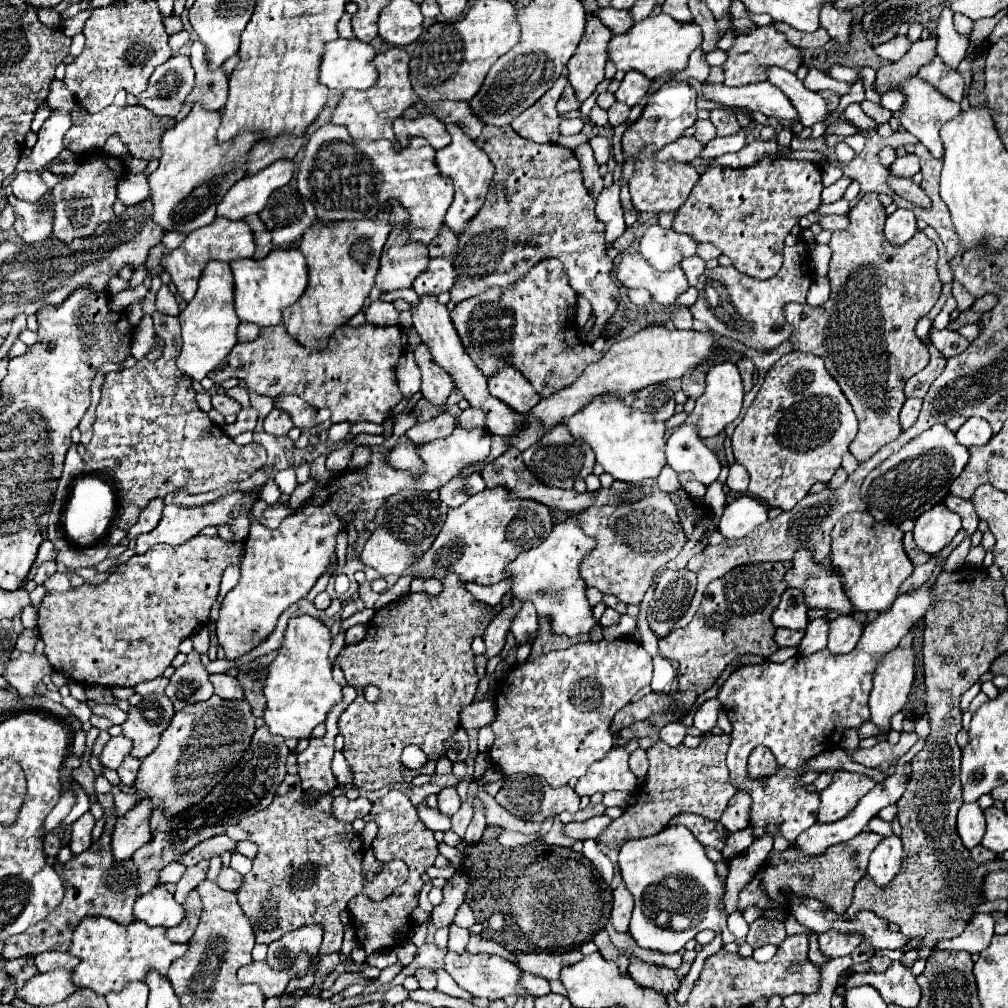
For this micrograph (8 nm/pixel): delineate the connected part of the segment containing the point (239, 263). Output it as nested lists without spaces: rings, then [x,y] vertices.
[[[297,248],[273,250],[263,260],[243,258],[229,262],[235,278],[235,312],[239,320],[257,326],[273,326],[281,322],[281,310],[299,300],[307,286],[307,264]]]

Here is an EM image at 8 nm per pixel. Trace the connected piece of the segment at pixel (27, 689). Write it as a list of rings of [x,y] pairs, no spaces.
[[[21,654],[19,658],[11,658],[5,664],[5,672],[3,678],[17,688],[17,692],[25,698],[25,696],[33,696],[35,694],[35,684],[41,682],[41,678],[45,674],[49,674],[53,668],[47,662],[45,656],[37,656],[37,654]]]

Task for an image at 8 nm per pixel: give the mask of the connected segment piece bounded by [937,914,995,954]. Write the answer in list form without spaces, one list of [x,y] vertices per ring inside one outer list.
[[[975,914],[959,938],[943,940],[937,944],[937,948],[939,950],[965,950],[969,954],[983,952],[991,942],[993,924],[995,922],[991,914]]]

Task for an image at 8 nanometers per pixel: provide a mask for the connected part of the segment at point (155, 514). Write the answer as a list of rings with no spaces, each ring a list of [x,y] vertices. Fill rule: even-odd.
[[[155,498],[147,504],[147,508],[141,512],[137,524],[133,524],[133,528],[129,528],[127,532],[127,538],[129,540],[135,540],[139,534],[145,534],[145,532],[151,532],[159,520],[161,520],[161,512],[163,512],[163,500]]]

